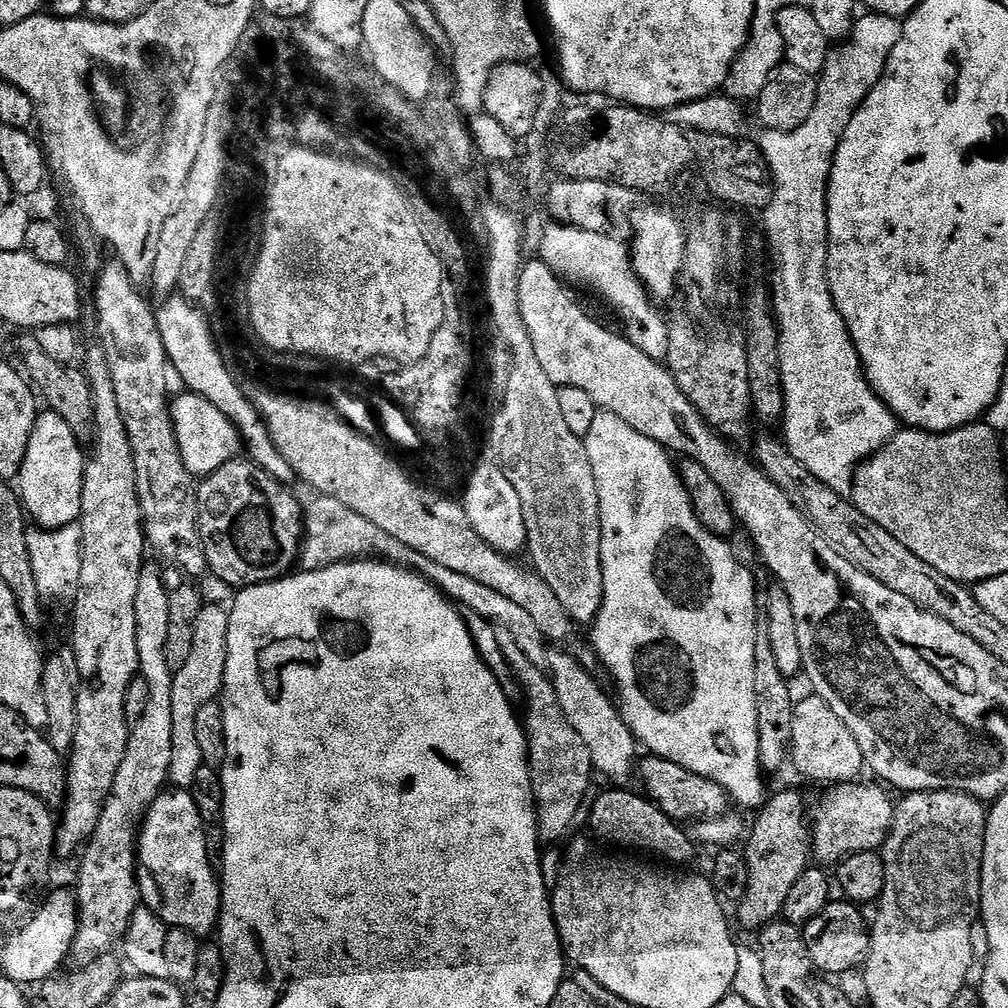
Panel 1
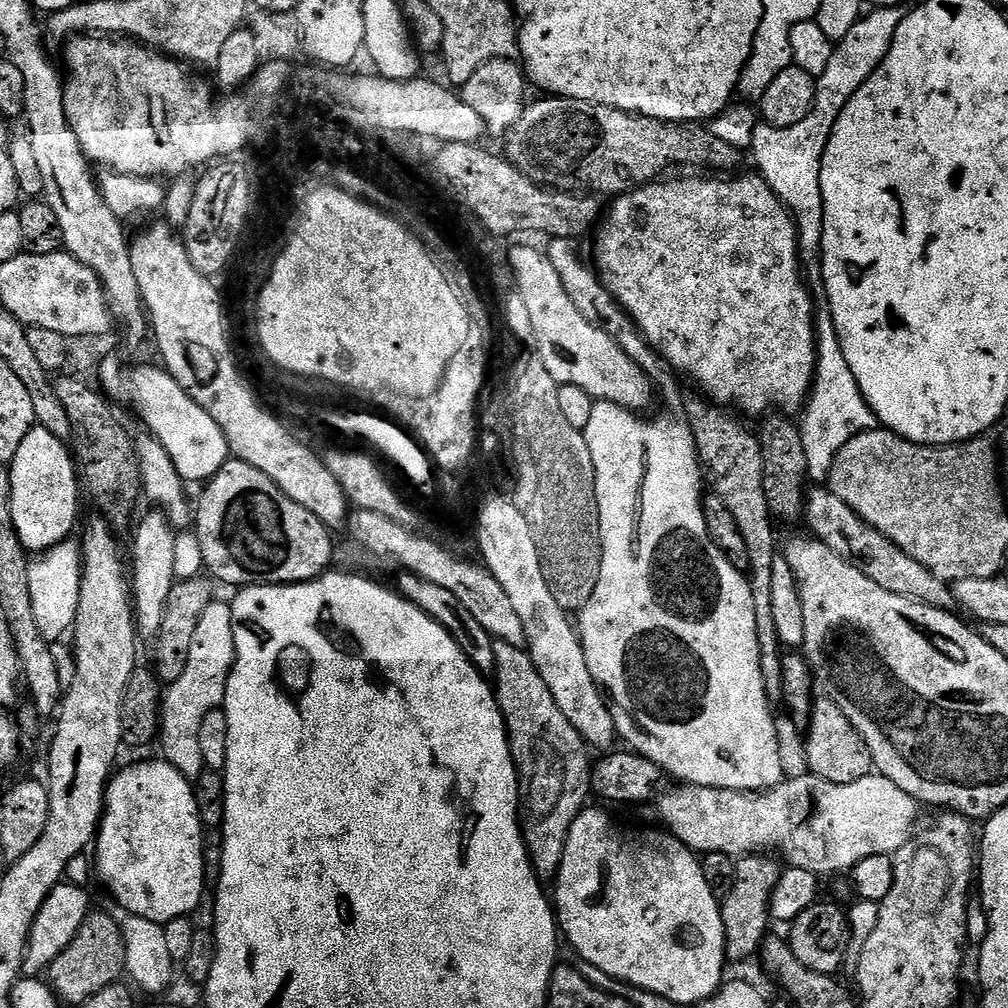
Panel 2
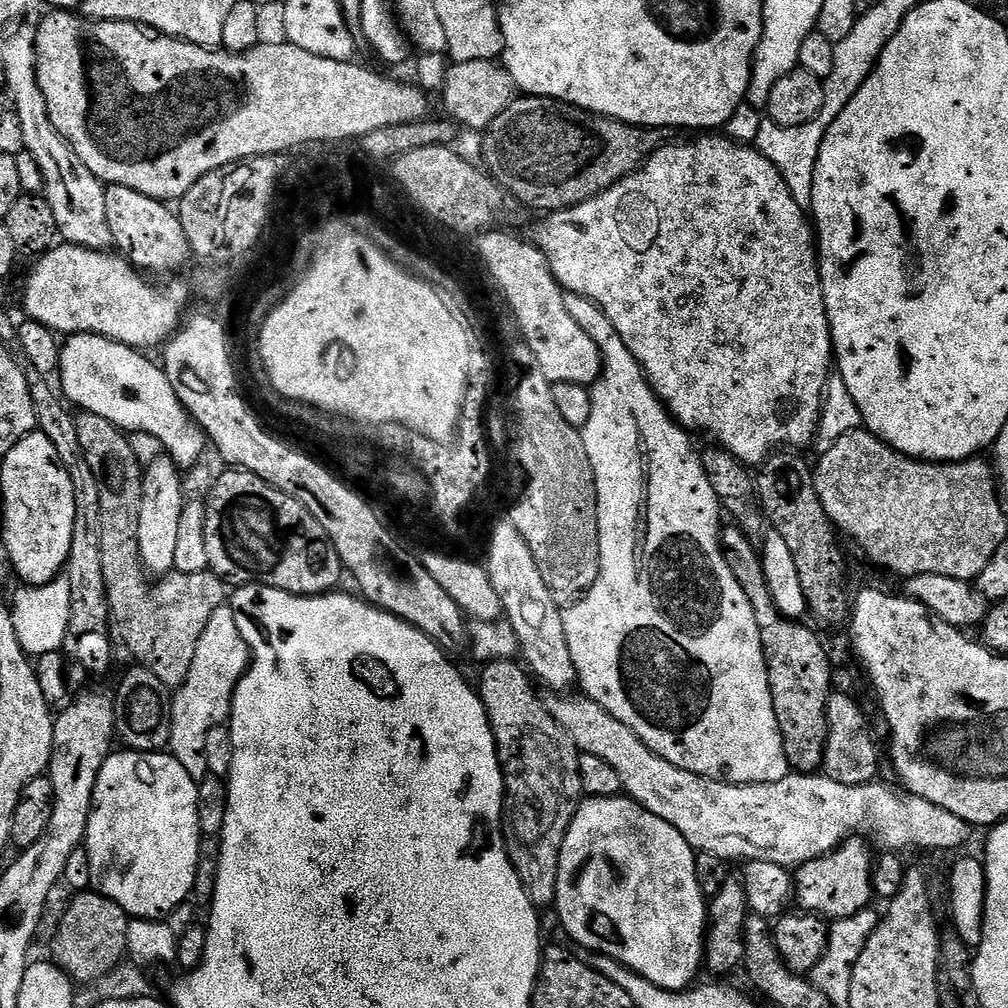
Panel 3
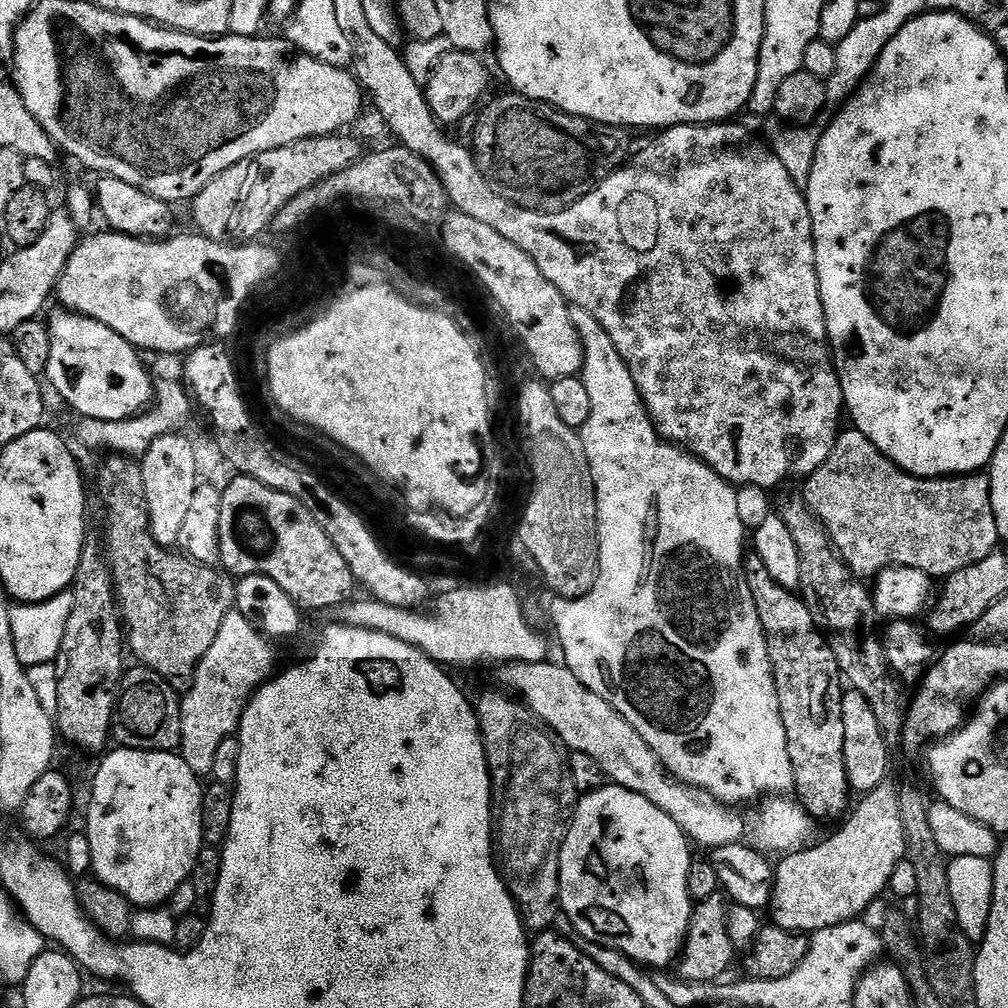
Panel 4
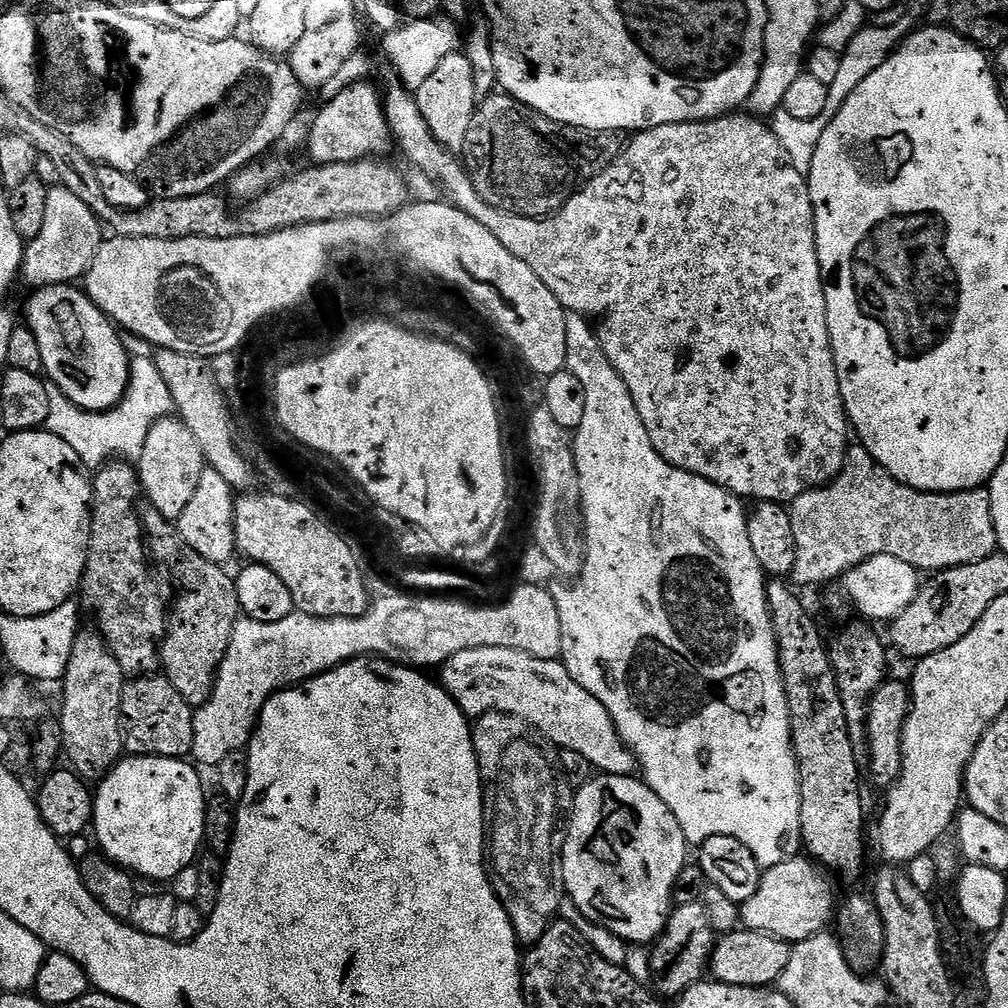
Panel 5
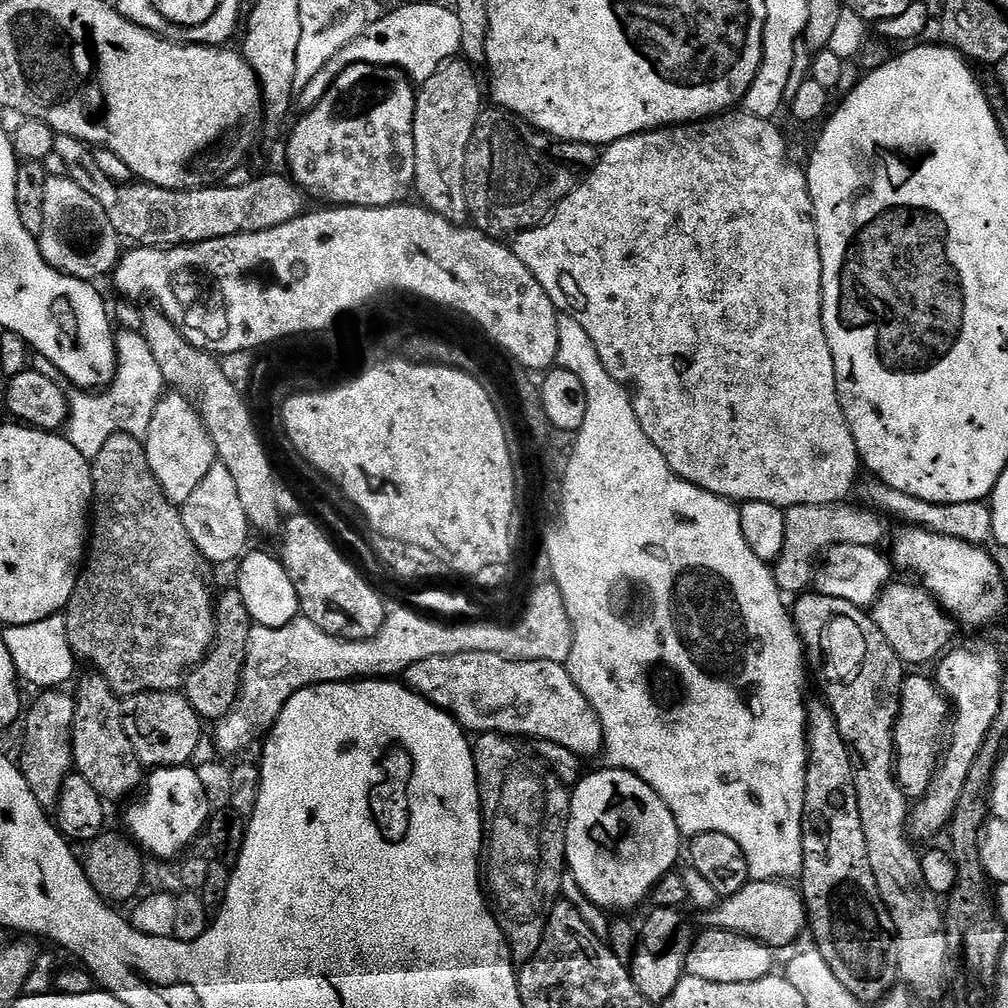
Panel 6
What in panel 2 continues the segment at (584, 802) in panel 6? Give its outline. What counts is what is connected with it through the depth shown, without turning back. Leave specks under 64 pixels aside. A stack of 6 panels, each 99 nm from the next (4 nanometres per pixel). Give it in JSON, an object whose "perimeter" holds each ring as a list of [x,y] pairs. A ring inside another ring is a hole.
{"perimeter":[[[585,807],[583,812],[574,818],[574,826],[570,826],[570,834],[566,838],[566,850],[560,863],[560,868],[554,877],[556,896],[554,892],[554,911],[558,921],[559,931],[572,943],[572,948],[579,959],[590,962],[590,966],[598,966],[598,970],[610,974],[610,978],[622,981],[623,984],[632,984],[647,992],[658,994],[678,1006],[692,1004],[698,1006],[703,1000],[709,1000],[716,995],[721,984],[725,983],[724,964],[724,927],[720,913],[720,900],[710,890],[706,878],[702,875],[701,857],[683,844],[671,831],[660,832],[623,832],[606,813],[600,808]]]}

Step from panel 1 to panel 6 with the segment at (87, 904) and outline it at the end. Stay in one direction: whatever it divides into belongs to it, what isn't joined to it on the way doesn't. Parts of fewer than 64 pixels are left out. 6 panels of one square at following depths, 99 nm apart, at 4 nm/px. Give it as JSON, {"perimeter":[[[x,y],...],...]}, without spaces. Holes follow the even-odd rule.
{"perimeter":[[[175,390],[161,397],[142,443],[150,470],[154,478],[158,478],[158,486],[162,486],[166,498],[177,506],[184,505],[186,498],[194,494],[198,482],[202,482],[206,473],[218,463],[216,447],[195,404]]]}

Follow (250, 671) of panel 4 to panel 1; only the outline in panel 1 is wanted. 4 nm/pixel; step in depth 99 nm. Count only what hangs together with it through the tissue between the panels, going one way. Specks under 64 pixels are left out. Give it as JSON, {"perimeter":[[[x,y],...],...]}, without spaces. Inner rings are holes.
{"perimeter":[[[212,602],[205,603],[204,609],[198,614],[198,622],[194,622],[194,646],[190,649],[190,658],[186,666],[175,669],[174,672],[174,754],[170,757],[168,784],[176,790],[191,790],[194,786],[194,774],[204,767],[202,749],[198,746],[198,737],[194,731],[194,718],[206,702],[217,699],[224,691],[224,675],[226,674],[226,658],[228,657],[228,621],[229,609],[219,608]]]}

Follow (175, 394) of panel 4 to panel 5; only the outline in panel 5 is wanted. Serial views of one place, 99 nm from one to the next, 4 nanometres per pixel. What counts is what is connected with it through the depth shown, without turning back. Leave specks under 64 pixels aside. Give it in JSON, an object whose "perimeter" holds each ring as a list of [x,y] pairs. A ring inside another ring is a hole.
{"perimeter":[[[135,355],[129,363],[127,390],[115,407],[104,412],[92,412],[68,401],[53,402],[44,428],[62,438],[78,454],[86,468],[96,470],[115,458],[139,461],[149,430],[157,421],[167,419],[174,411],[170,390],[166,382],[162,381],[155,359],[151,355]]]}

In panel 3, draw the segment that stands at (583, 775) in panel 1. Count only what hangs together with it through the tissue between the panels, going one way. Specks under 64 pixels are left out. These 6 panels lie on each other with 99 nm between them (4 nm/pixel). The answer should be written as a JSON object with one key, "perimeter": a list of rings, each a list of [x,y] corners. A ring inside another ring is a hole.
{"perimeter":[[[515,659],[490,660],[483,668],[478,691],[494,730],[496,753],[504,771],[504,843],[508,846],[512,865],[522,878],[524,889],[536,903],[537,909],[551,909],[555,905],[558,890],[562,842],[566,842],[566,830],[570,830],[570,822],[585,799],[580,773],[582,753],[568,731],[550,714],[545,697],[536,693],[537,685],[523,663]]]}

